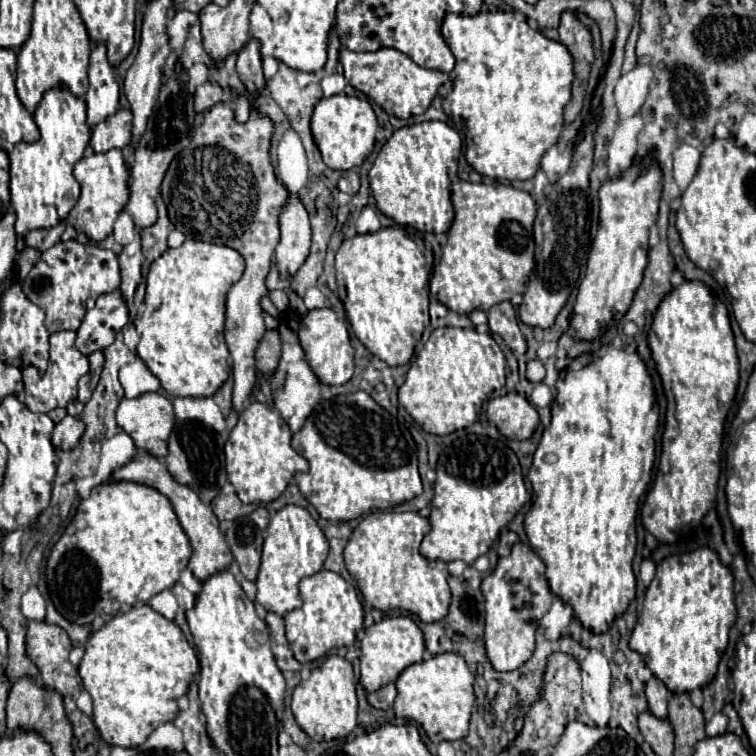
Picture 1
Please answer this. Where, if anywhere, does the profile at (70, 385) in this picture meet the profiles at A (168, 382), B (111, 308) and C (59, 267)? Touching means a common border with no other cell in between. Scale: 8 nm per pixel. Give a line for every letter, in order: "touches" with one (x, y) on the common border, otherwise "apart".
A: apart
B: touches (77, 348)
C: touches (63, 330)

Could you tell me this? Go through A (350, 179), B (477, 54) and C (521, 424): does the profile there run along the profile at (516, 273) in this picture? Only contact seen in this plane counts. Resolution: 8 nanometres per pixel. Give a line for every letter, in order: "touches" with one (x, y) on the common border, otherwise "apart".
A: apart
B: touches (499, 181)
C: apart

